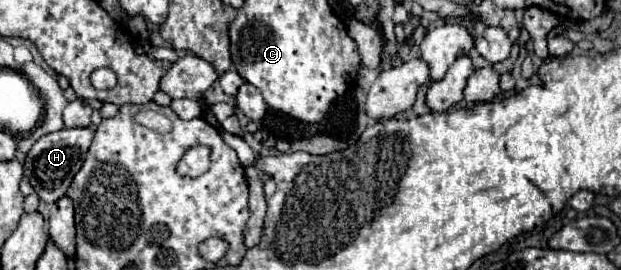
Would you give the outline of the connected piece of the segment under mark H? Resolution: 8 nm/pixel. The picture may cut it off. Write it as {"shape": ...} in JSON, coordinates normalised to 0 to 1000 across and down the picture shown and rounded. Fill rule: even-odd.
{"shape":[[[130,470],[130,478],[98,478],[89,493],[76,493],[63,522],[56,522],[50,559],[40,574],[37,641],[66,744],[89,752],[108,715],[121,641],[130,626],[130,604],[137,596],[147,515],[150,515],[150,485],[143,470]]]}

